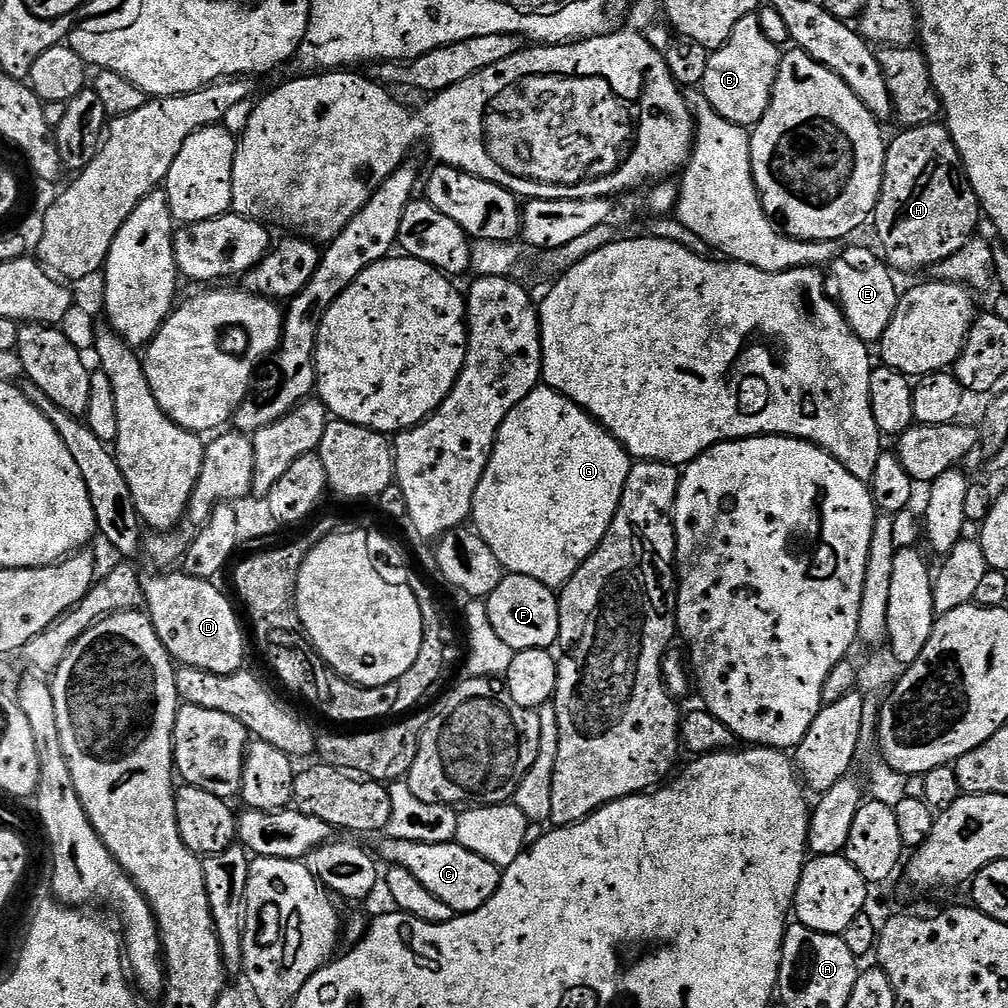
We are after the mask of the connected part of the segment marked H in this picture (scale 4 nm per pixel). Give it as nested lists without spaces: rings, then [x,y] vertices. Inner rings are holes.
[[[933,122],[917,128],[904,128],[893,140],[891,137],[884,154],[884,181],[874,213],[876,236],[884,247],[882,256],[889,269],[897,273],[935,269],[946,258],[958,254],[958,250],[962,250],[962,246],[966,246],[966,242],[977,235],[976,227],[980,220],[982,224],[980,200],[968,181],[968,173],[960,160],[960,151],[954,146],[952,135],[943,123]]]

